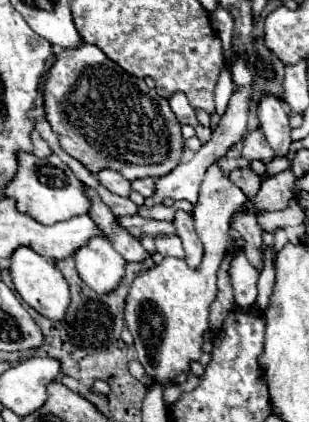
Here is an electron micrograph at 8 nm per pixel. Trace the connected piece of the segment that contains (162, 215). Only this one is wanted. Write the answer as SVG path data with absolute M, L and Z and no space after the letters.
M155 205L155 207L141 207L139 215L151 215L151 219L173 219L175 217L175 211L177 207L171 205L171 207L165 207L165 205Z

